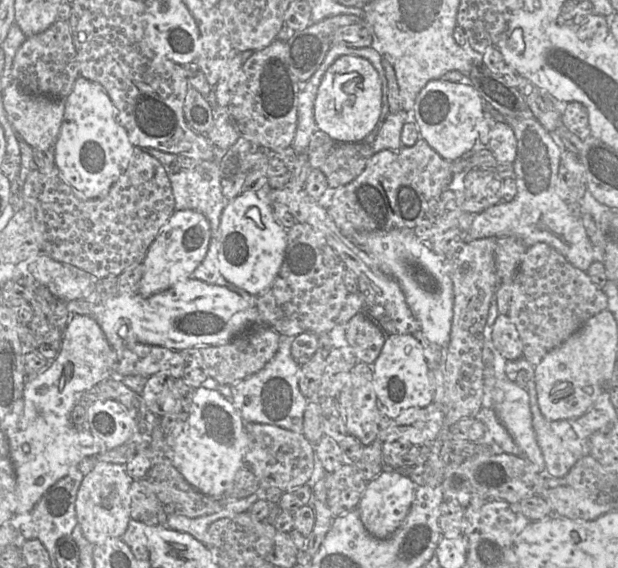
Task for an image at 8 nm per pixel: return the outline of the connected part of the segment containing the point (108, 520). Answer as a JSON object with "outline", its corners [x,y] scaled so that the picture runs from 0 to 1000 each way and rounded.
{"outline":[[[160,813],[133,845],[123,877],[123,908],[134,942],[149,958],[197,947],[212,914],[210,854],[202,819]]]}

